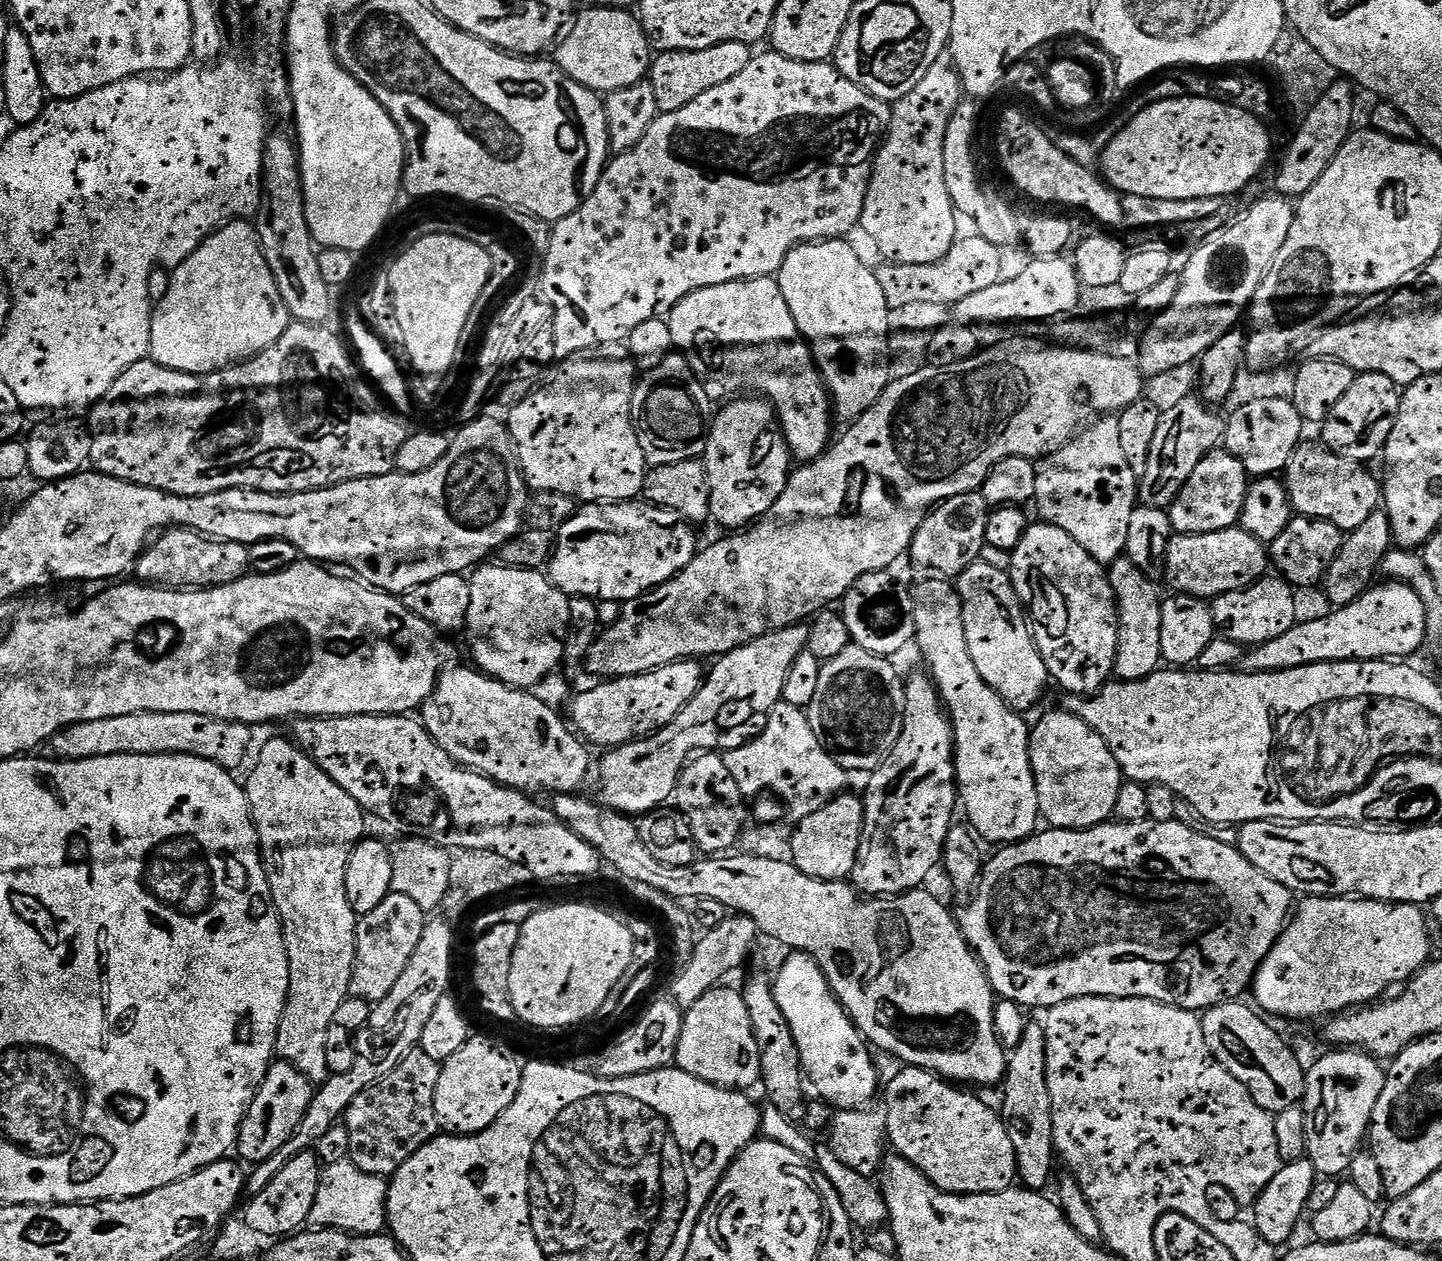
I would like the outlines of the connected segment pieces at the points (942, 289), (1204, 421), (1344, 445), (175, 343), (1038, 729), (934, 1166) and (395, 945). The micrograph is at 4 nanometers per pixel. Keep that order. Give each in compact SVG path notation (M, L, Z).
M981 236L978 238L973 239L967 239L967 240L956 240L953 244L952 248L950 248L950 252L946 255L946 257L942 261L934 262L932 264L920 264L920 265L898 265L898 264L891 264L887 262L880 263L881 265L878 267L876 266L873 269L873 272L875 274L875 278L878 280L878 284L882 288L882 292L884 293L886 297L886 302L889 311L896 312L896 310L904 310L906 308L916 308L919 307L922 303L930 303L930 304L942 304L946 306L953 306L957 304L960 300L963 300L966 298L966 296L970 296L971 294L975 294L979 291L983 291L991 286L994 286L994 284L1001 282L1000 278L1000 256L1001 256L1002 249L997 247L996 244L990 242L988 239L984 239Z
M1193 394L1177 402L1173 408L1163 409L1158 422L1158 434L1154 434L1154 446L1150 446L1150 462L1146 462L1146 474L1138 480L1138 500L1151 508L1171 509L1186 486L1194 466L1211 452L1221 447L1224 438L1225 417L1219 416L1215 407L1204 403Z
M1359 373L1350 390L1346 390L1338 406L1330 410L1327 420L1322 425L1323 447L1347 460L1369 462L1368 460L1374 459L1375 456L1377 459L1388 445L1390 430L1394 430L1394 422L1400 413L1401 395L1401 385L1386 378L1386 374Z
M241 218L224 225L223 228L220 228L212 236L207 236L198 246L198 250L194 250L194 254L190 254L190 258L183 260L177 268L171 269L168 278L168 289L164 295L155 301L152 310L152 329L150 330L150 346L152 351L150 356L157 364L166 366L175 372L205 376L223 368L231 368L232 365L239 364L242 360L250 360L260 352L265 352L274 342L278 342L284 337L284 332L288 328L289 323L288 307L278 290L278 282L266 262L264 247L260 245L260 237L256 235L255 227L247 219Z
M1057 710L1048 712L1037 724L1033 723L1028 738L1032 773L1036 779L1040 814L1053 828L1093 828L1095 824L1105 823L1115 813L1118 790L1122 783L1122 773L1110 746L1106 746L1099 734L1082 718L1073 712Z
M904 1066L899 1069L901 1072L887 1084L882 1092L882 1100L884 1096L884 1105L882 1111L884 1120L888 1123L886 1140L889 1145L894 1147L895 1155L906 1158L918 1170L922 1170L922 1174L926 1174L926 1178L930 1178L930 1182L934 1182L936 1188L942 1189L944 1192L954 1192L962 1196L981 1196L987 1192L1004 1192L1017 1183L1016 1174L1016 1155L1014 1154L1014 1142L1010 1142L1010 1134L1004 1125L1004 1117L999 1111L996 1112L988 1104L983 1104L976 1096L971 1096L971 1091L965 1090L963 1087L957 1086L955 1083L949 1082L936 1075L935 1072L927 1072L925 1068L914 1068Z
M393 891L389 892L386 898L382 898L379 906L370 910L370 914L359 917L356 922L356 961L352 971L352 981L348 987L349 997L354 1000L364 1000L369 1006L383 1005L388 999L390 990L398 986L398 978L406 974L406 966L410 966L410 958L414 958L414 950L418 950L418 942L422 942L422 934L429 919L429 913L424 912L422 906L414 902L414 898L406 898L406 894Z

